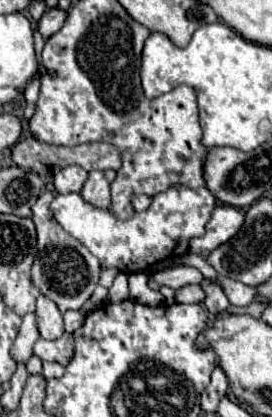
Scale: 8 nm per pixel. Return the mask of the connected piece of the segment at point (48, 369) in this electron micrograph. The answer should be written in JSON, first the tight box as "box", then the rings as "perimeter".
{"box":[43,361,65,379],"perimeter":[[[49,361],[43,363],[43,377],[45,377],[45,379],[61,377],[63,373],[65,373],[65,367],[63,367],[61,363],[49,363]]]}

